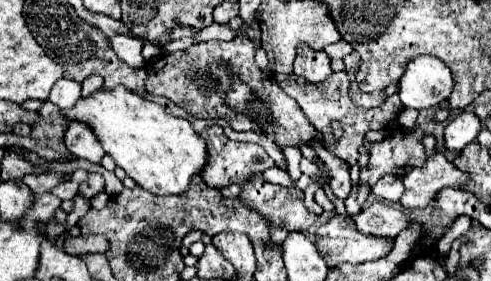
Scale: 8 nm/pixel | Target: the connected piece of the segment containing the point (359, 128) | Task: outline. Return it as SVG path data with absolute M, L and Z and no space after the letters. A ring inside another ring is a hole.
M345 70L333 72L325 82L319 82L319 84L313 84L313 82L301 78L301 76L295 76L295 74L287 74L287 76L273 74L273 80L275 80L275 84L279 84L299 104L299 108L305 112L305 116L313 124L313 128L323 134L325 148L331 154L335 154L337 158L345 160L349 166L355 164L355 150L359 150L359 146L363 144L363 136L369 130L385 130L397 118L397 114L403 110L403 104L399 100L399 92L397 90L395 90L393 96L389 96L377 108L365 110L365 108L355 106L351 102L349 94L347 94L349 92L349 78L347 78L347 72ZM333 122L339 122L341 124L341 128L343 128L341 138L335 138L333 136L333 128L331 128Z

